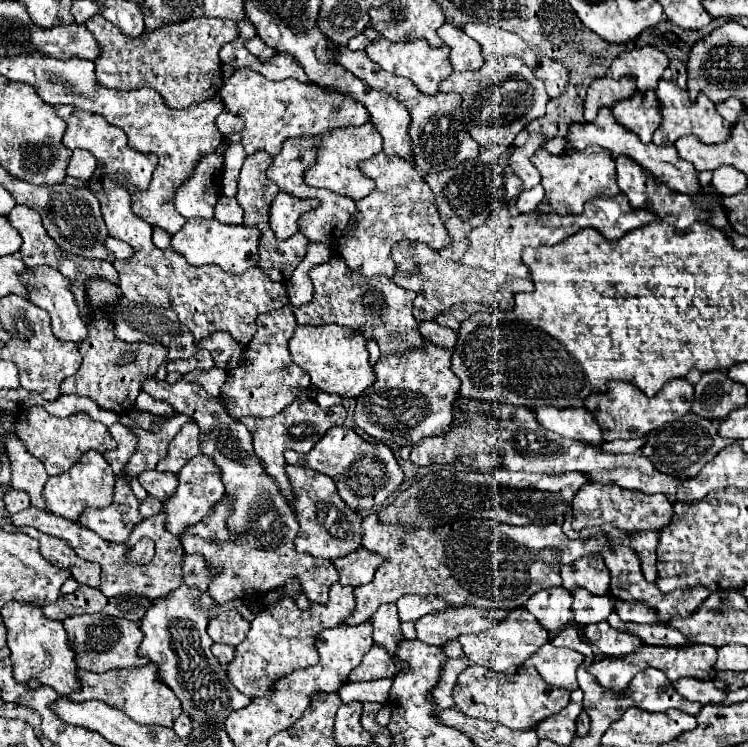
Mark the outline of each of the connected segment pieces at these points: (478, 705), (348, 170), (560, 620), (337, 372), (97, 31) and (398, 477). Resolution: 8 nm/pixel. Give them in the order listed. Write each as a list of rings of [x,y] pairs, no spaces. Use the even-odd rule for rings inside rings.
[[[472,664],[458,676],[456,688],[452,690],[452,698],[454,706],[470,718],[486,718],[514,730],[528,730],[534,728],[538,720],[560,712],[570,702],[570,692],[544,684],[540,674],[532,672],[532,668],[518,666],[498,674],[484,666]]]
[[[366,122],[364,126],[358,126],[358,128],[350,128],[350,126],[336,128],[328,134],[322,134],[322,142],[316,152],[316,164],[312,164],[312,168],[308,168],[308,172],[304,172],[304,182],[308,186],[328,188],[336,194],[348,196],[352,200],[360,200],[374,190],[374,180],[366,178],[358,170],[358,164],[362,160],[376,156],[380,150],[382,150],[382,136],[376,132],[376,128],[370,122]]]
[[[546,588],[532,594],[526,610],[548,630],[558,632],[572,622],[572,596],[566,588]]]
[[[298,326],[290,340],[290,356],[294,364],[308,372],[312,386],[324,392],[336,392],[342,398],[358,398],[372,382],[376,382],[376,374],[368,360],[366,340],[348,326]]]
[[[100,14],[92,16],[92,20],[86,22],[86,28],[98,40],[100,50],[102,50],[100,58],[94,60],[96,82],[100,86],[106,86],[106,88],[154,88],[168,100],[170,108],[190,108],[192,104],[200,104],[218,94],[218,90],[222,88],[222,70],[220,70],[218,50],[222,44],[226,44],[238,36],[236,22],[220,20],[220,18],[190,18],[190,20],[184,20],[178,24],[168,24],[164,28],[154,30],[148,36],[140,36],[140,38],[124,36],[112,22],[102,18]]]
[[[332,426],[324,434],[324,438],[310,450],[310,454],[298,454],[294,450],[286,450],[284,456],[288,464],[314,468],[336,480],[340,498],[348,504],[348,508],[356,512],[382,506],[398,490],[404,478],[400,464],[396,462],[392,450],[386,444],[372,444],[346,426]]]

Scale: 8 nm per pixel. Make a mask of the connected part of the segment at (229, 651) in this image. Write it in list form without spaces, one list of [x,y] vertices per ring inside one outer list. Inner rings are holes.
[[[214,644],[212,646],[212,654],[216,656],[216,660],[220,664],[228,664],[234,658],[234,648],[232,646],[226,646],[226,644]]]

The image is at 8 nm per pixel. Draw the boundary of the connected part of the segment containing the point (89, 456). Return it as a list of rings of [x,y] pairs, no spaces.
[[[86,452],[82,458],[64,474],[50,476],[46,486],[44,486],[44,502],[50,512],[78,522],[78,516],[86,508],[104,508],[110,504],[114,492],[114,478],[112,478],[112,468],[106,464],[104,456],[100,452]]]

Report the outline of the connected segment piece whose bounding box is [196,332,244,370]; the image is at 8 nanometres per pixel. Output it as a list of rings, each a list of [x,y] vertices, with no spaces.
[[[214,332],[212,336],[204,338],[196,348],[206,348],[212,354],[214,364],[224,370],[236,368],[244,352],[244,348],[228,332]]]

